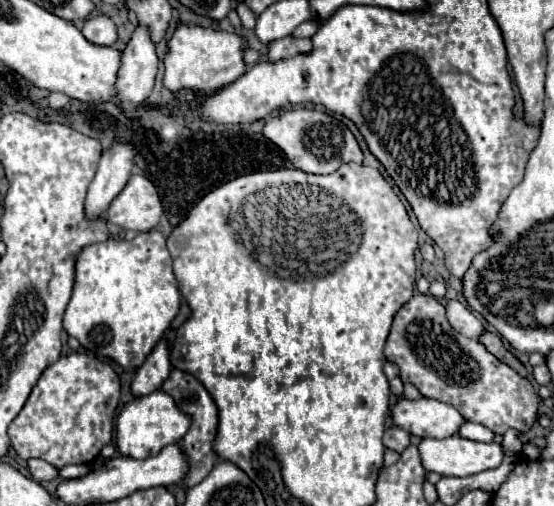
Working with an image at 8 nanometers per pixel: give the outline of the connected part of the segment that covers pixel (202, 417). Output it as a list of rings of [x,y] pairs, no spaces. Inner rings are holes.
[[[172,369],[170,377],[162,383],[160,387],[164,393],[168,393],[174,403],[178,405],[178,409],[186,415],[190,415],[192,425],[188,429],[188,433],[184,435],[184,439],[180,441],[180,449],[186,453],[188,457],[188,473],[182,479],[182,487],[194,487],[198,485],[198,481],[202,481],[202,477],[206,477],[206,473],[210,473],[210,469],[214,467],[214,449],[212,449],[212,441],[216,437],[216,427],[218,427],[218,409],[212,401],[212,397],[208,395],[208,391],[204,389],[204,385],[192,377],[190,373],[184,373],[180,369]]]

